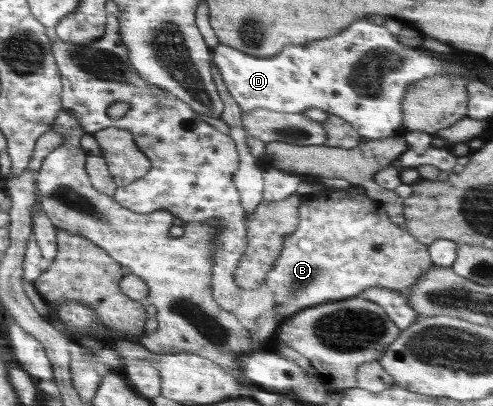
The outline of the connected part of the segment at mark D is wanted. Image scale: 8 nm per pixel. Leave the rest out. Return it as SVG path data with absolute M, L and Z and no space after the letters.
M357 20L355 24L351 24L337 36L315 40L305 46L283 48L283 52L275 56L250 56L221 43L212 49L211 53L213 64L219 68L223 84L243 113L254 111L256 108L268 108L277 112L302 114L305 108L321 108L327 114L331 113L346 120L363 139L371 141L404 133L401 130L403 126L402 102L410 84L436 74L456 74L465 77L466 80L469 75L477 77L465 66L441 60L435 54L431 54L431 46L419 48L401 43L397 36L387 32L387 28L383 28L381 24L375 24L369 20Z

